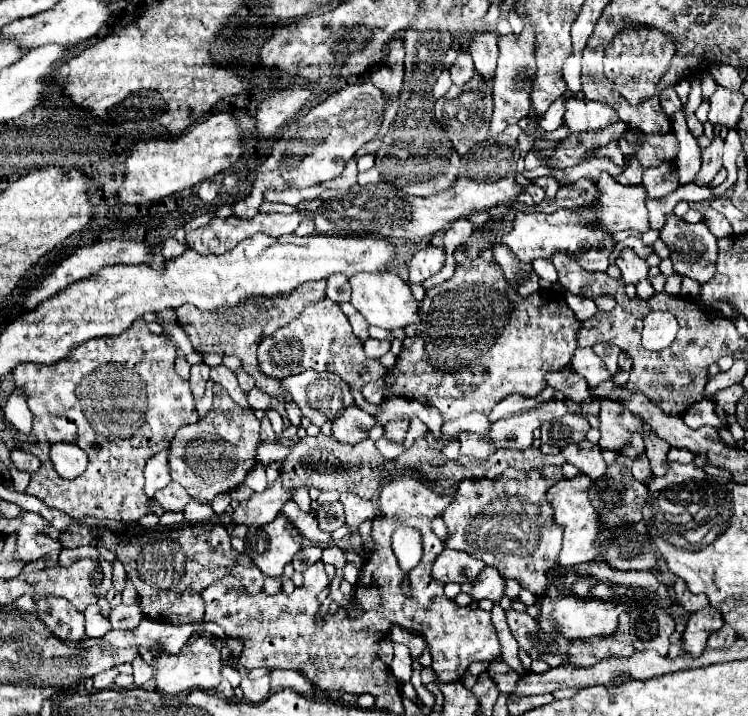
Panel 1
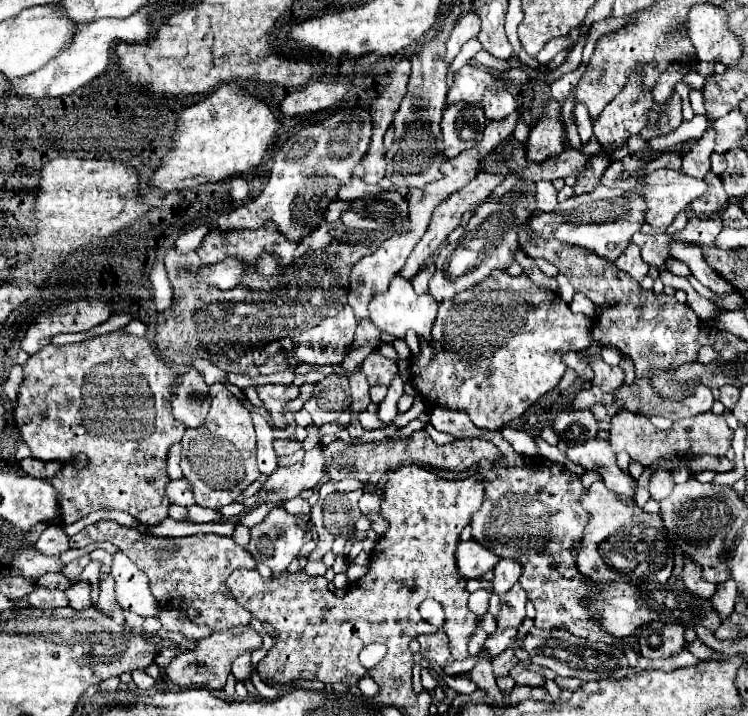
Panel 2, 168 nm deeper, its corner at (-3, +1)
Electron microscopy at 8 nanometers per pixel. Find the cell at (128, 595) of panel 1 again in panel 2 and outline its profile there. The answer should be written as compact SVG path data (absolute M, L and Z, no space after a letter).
M116 552L112 562L112 578L116 580L116 598L118 604L140 616L158 616L160 604L156 604L154 596L148 588L148 578L136 568L136 564L124 554Z

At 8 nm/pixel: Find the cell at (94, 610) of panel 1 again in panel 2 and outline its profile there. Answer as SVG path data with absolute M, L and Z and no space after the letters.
M110 574L100 576L100 598L94 604L100 612L110 616L116 624L124 624L124 610L118 606L114 596L114 578Z

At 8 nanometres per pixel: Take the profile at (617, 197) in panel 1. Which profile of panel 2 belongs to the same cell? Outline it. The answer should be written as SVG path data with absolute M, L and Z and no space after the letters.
M656 170L648 176L638 178L638 188L636 190L646 204L644 224L648 224L652 228L668 228L678 212L686 210L690 206L690 202L694 202L700 194L706 192L706 182L690 178L690 176L686 176L682 172L676 172L676 170Z

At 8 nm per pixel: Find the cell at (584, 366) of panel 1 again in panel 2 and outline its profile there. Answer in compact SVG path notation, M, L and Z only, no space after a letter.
M594 348L586 350L586 362L592 366L594 370L594 382L596 386L600 386L604 392L612 392L614 388L618 388L624 380L624 372L618 366L610 366L602 360L600 352L596 352Z

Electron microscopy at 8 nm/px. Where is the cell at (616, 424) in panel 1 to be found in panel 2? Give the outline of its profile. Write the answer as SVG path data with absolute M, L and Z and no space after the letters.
M620 410L612 422L610 422L610 446L614 452L628 452L632 460L640 462L642 466L652 466L656 460L676 454L676 456L702 456L702 454L714 454L724 456L732 442L732 430L728 428L722 414L714 412L702 412L690 418L682 418L672 424L670 430L658 430L652 426L652 422L646 416L636 416L628 410Z

